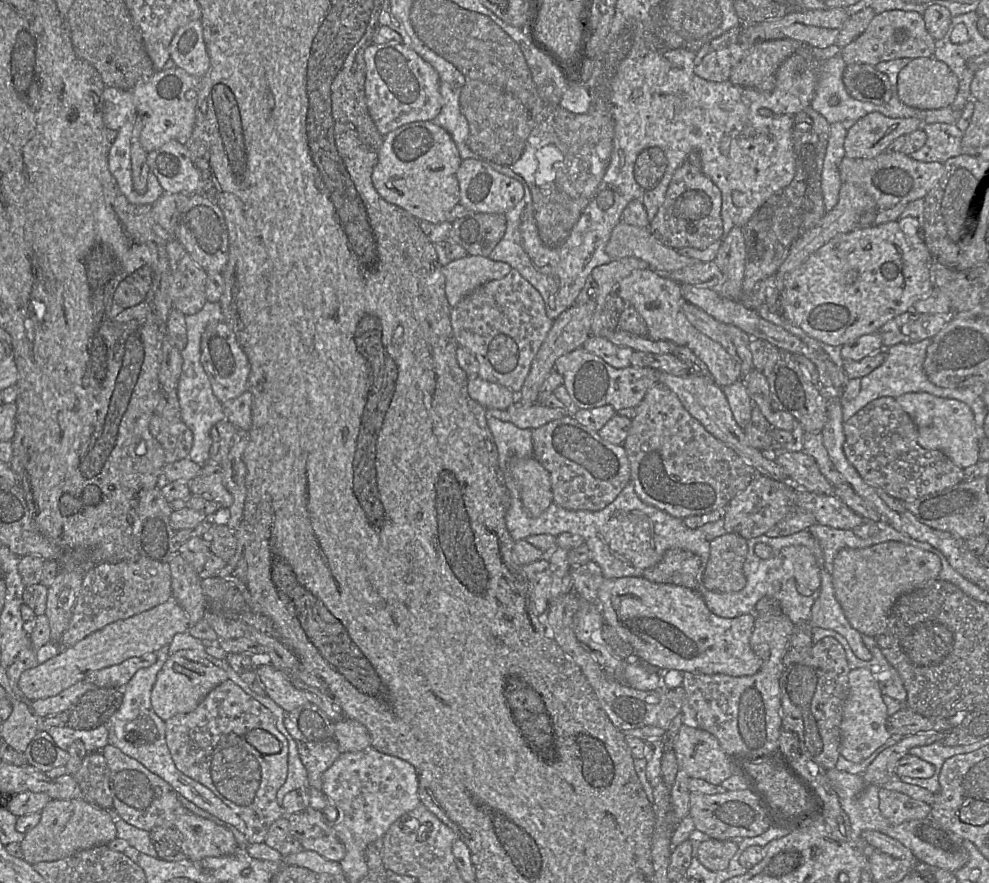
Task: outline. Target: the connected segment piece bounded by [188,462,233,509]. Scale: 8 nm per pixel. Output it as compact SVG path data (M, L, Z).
M206 463L198 475L188 482L191 495L201 496L228 509L233 502L232 495L223 483L223 469L216 463Z

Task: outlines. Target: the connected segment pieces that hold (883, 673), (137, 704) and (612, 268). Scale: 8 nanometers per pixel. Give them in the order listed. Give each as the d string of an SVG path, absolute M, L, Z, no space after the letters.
M811 627L813 644L826 636L835 638L844 648L850 670L857 668L867 668L874 675L879 683L883 695L888 695L901 702L905 706L907 691L897 670L886 660L882 654L876 639L862 634L864 645L872 654L871 660L859 659L852 651L848 641L838 632L831 629Z
M163 646L157 652L156 662L147 668L138 670L124 687L124 697L119 709L110 717L106 726L108 729L108 744L117 747L127 756L140 762L150 772L158 775L169 783L180 795L195 804L200 809L232 825L241 833L245 833L245 822L224 804L210 789L180 772L171 757L165 735L158 734L156 719L159 718L151 704L151 692L157 674L169 657L169 648Z
M626 257L615 259L608 264L593 269L591 275L597 281L599 294L596 299L596 310L592 319L591 335L601 336L604 328L604 310L608 298L616 293L618 284L633 271L647 269L649 265L640 259Z

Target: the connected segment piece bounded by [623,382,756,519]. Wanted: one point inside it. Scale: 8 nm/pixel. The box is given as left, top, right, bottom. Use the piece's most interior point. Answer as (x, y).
(676, 465)

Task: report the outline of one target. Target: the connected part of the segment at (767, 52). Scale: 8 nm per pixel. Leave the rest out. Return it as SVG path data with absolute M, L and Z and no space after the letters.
M790 38L756 42L749 53L731 70L729 80L736 85L771 91L780 65L801 46Z

